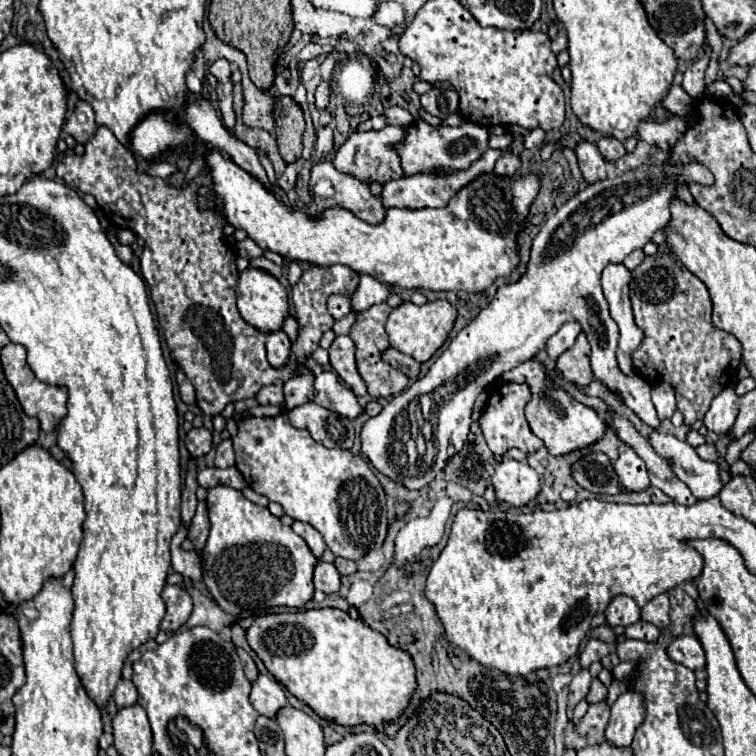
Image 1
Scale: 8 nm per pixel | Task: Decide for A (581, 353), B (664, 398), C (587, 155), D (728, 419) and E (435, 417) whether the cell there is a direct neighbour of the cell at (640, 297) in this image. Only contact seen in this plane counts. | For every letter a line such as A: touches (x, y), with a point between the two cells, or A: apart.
A: apart
B: touches (672, 387)
C: apart
D: touches (711, 401)
E: touches (644, 379)

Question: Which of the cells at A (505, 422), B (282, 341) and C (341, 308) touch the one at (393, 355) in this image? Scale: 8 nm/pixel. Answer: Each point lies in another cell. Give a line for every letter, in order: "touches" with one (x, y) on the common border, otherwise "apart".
A: apart
B: apart
C: apart

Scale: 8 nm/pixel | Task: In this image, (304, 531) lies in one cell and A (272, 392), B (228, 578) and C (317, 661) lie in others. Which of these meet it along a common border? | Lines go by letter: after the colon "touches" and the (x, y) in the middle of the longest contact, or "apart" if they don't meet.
A: apart
B: touches (305, 542)
C: apart

